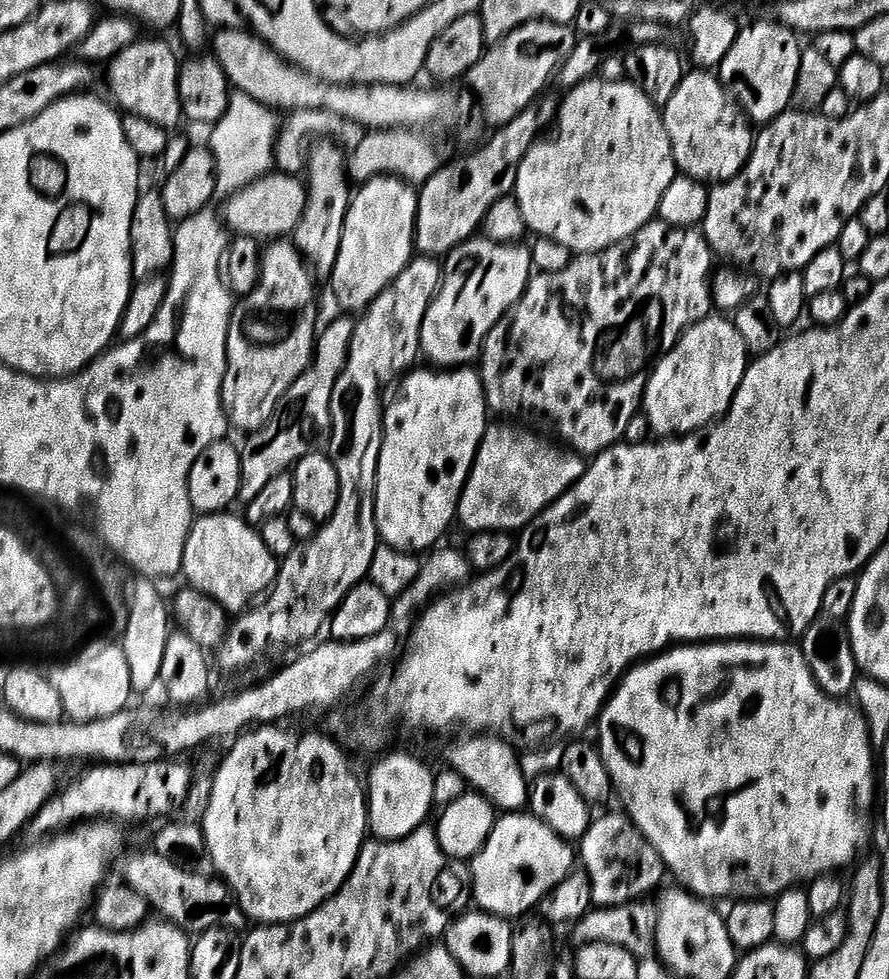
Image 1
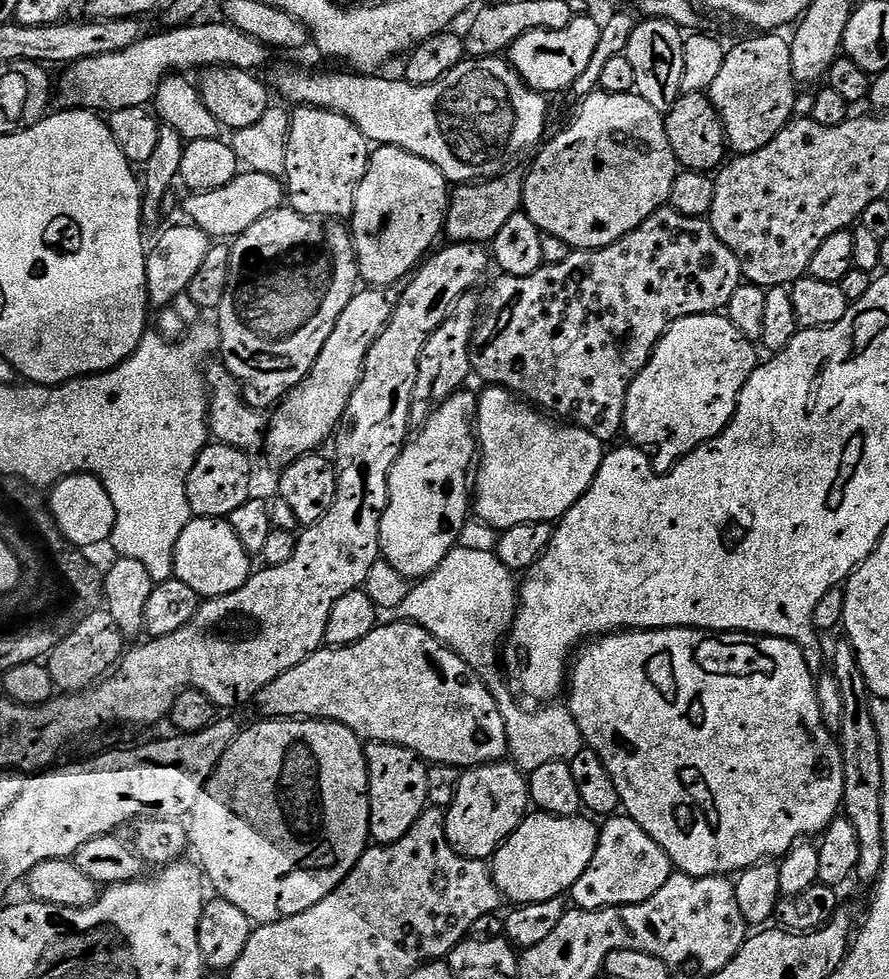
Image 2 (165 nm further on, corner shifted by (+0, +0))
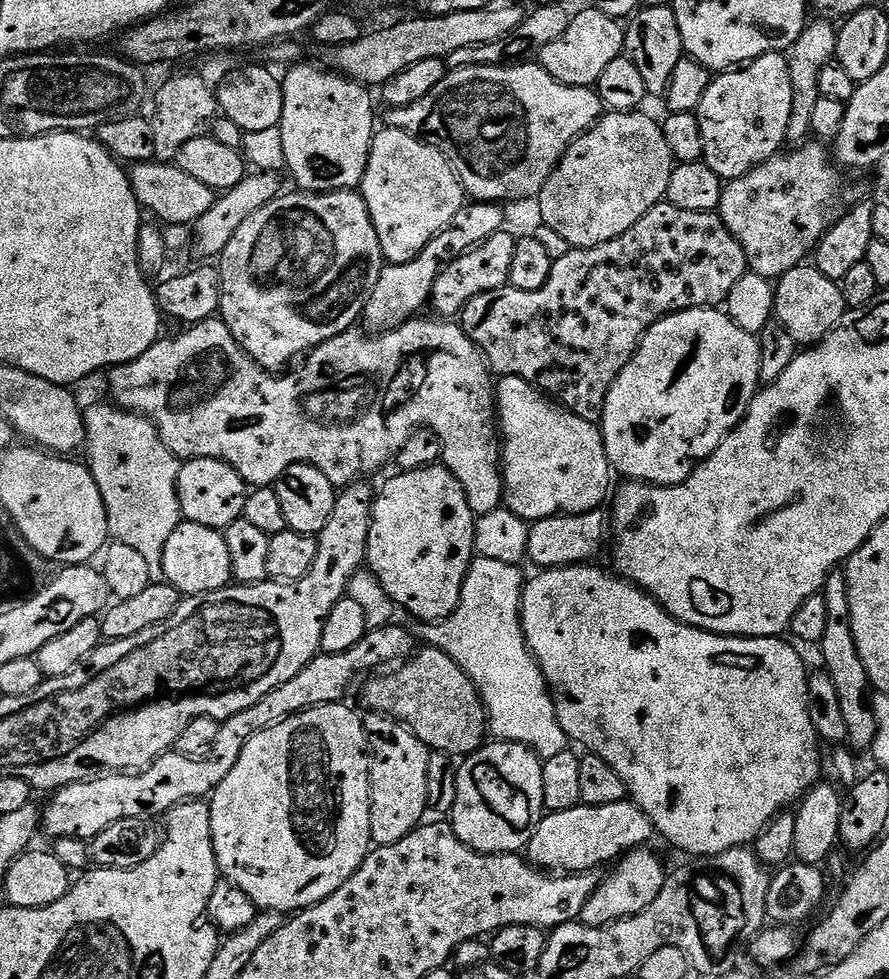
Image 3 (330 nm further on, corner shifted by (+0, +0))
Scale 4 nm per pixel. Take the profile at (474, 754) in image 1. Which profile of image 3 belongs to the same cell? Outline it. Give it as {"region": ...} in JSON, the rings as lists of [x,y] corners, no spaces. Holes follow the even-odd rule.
{"region":[[[424,646],[419,652],[420,649],[392,670],[397,672],[392,672],[389,676],[373,675],[369,679],[373,680],[364,688],[365,706],[373,713],[390,716],[406,725],[432,752],[447,752],[453,758],[472,755],[485,743],[488,732],[488,716],[484,713],[484,703],[480,701],[474,682],[470,682],[462,666],[458,666],[458,662],[450,658],[450,654],[434,646]]]}

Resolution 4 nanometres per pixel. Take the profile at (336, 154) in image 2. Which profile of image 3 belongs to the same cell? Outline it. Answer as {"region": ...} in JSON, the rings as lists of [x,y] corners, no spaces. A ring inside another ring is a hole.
{"region":[[[297,62],[282,76],[285,105],[279,130],[282,146],[286,150],[286,172],[296,179],[295,187],[302,192],[346,192],[359,189],[364,180],[372,149],[372,137],[378,131],[376,112],[372,109],[372,96],[367,87],[339,72],[315,68],[312,64]]]}

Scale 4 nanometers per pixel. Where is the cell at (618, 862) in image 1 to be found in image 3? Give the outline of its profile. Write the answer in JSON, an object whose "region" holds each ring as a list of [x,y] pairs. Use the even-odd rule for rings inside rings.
{"region":[[[648,846],[634,848],[615,861],[611,869],[613,872],[601,879],[598,890],[594,890],[586,906],[582,906],[579,923],[601,928],[622,918],[637,916],[646,910],[646,906],[650,906],[650,902],[654,902],[654,898],[658,898],[658,894],[662,894],[666,871],[663,862],[650,849]]]}

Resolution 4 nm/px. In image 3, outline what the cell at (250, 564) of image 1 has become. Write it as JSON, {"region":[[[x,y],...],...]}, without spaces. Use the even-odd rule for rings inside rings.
{"region":[[[182,522],[170,534],[170,542],[166,542],[162,554],[164,580],[173,584],[184,596],[197,596],[207,592],[216,592],[219,588],[227,588],[233,583],[230,566],[230,549],[226,546],[223,531],[210,526],[198,526]]]}

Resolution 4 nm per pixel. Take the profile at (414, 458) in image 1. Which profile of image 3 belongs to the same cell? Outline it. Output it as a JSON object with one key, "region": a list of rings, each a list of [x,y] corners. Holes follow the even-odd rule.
{"region":[[[433,466],[395,475],[385,482],[384,489],[381,492],[379,489],[371,503],[372,525],[368,535],[367,567],[376,575],[393,605],[405,608],[416,620],[444,620],[454,614],[458,606],[468,567],[474,559],[476,517],[470,510],[464,487],[448,468]]]}

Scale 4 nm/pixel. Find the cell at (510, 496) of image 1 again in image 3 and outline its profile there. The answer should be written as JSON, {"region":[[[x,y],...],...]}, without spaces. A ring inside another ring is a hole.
{"region":[[[501,376],[495,381],[494,387],[496,390],[498,431],[502,437],[502,471],[504,473],[504,504],[506,507],[514,514],[518,514],[522,519],[529,522],[541,520],[542,518],[550,518],[551,516],[573,516],[576,512],[597,511],[603,505],[600,503],[604,499],[604,503],[609,499],[610,489],[613,487],[612,479],[614,479],[612,466],[606,458],[603,431],[593,421],[586,418],[578,418],[578,414],[574,414],[569,408],[565,408],[563,404],[557,402],[555,399],[549,398],[540,389],[522,378],[518,378],[517,376]]]}

